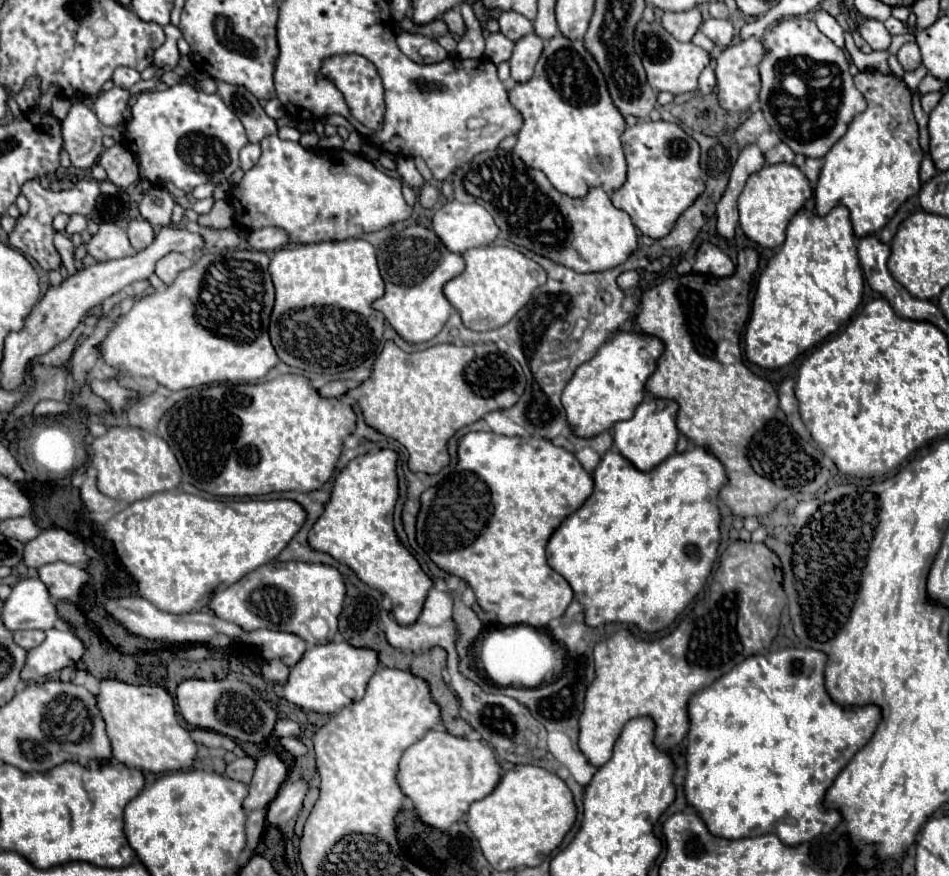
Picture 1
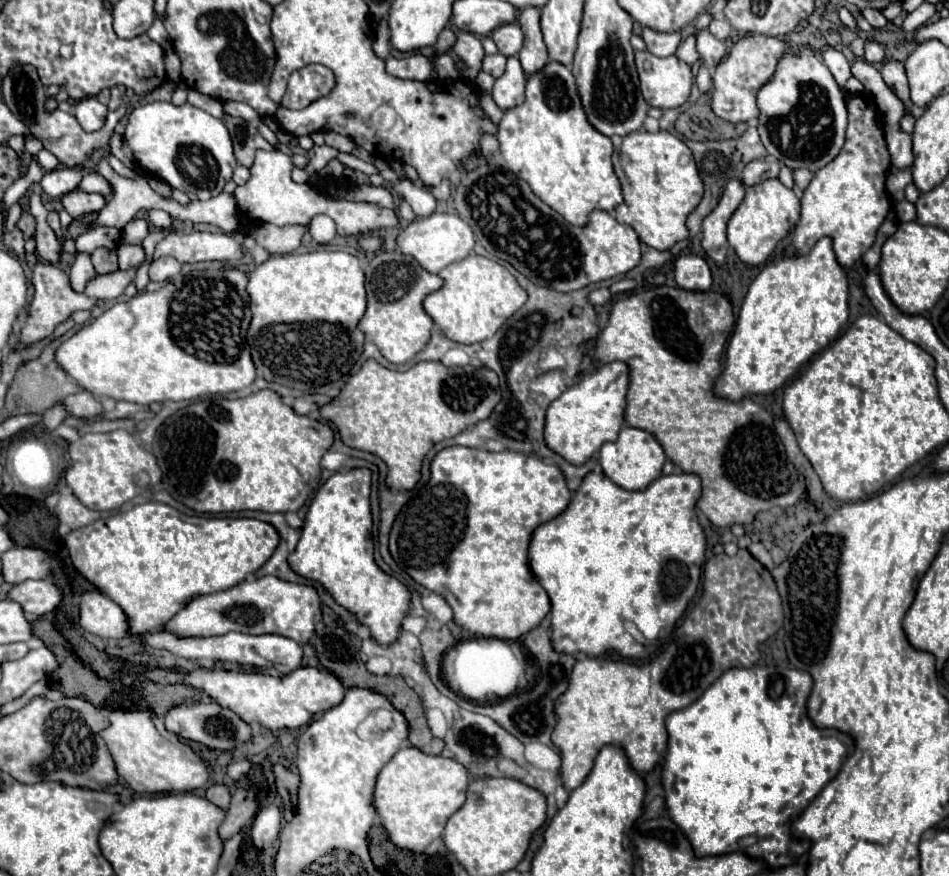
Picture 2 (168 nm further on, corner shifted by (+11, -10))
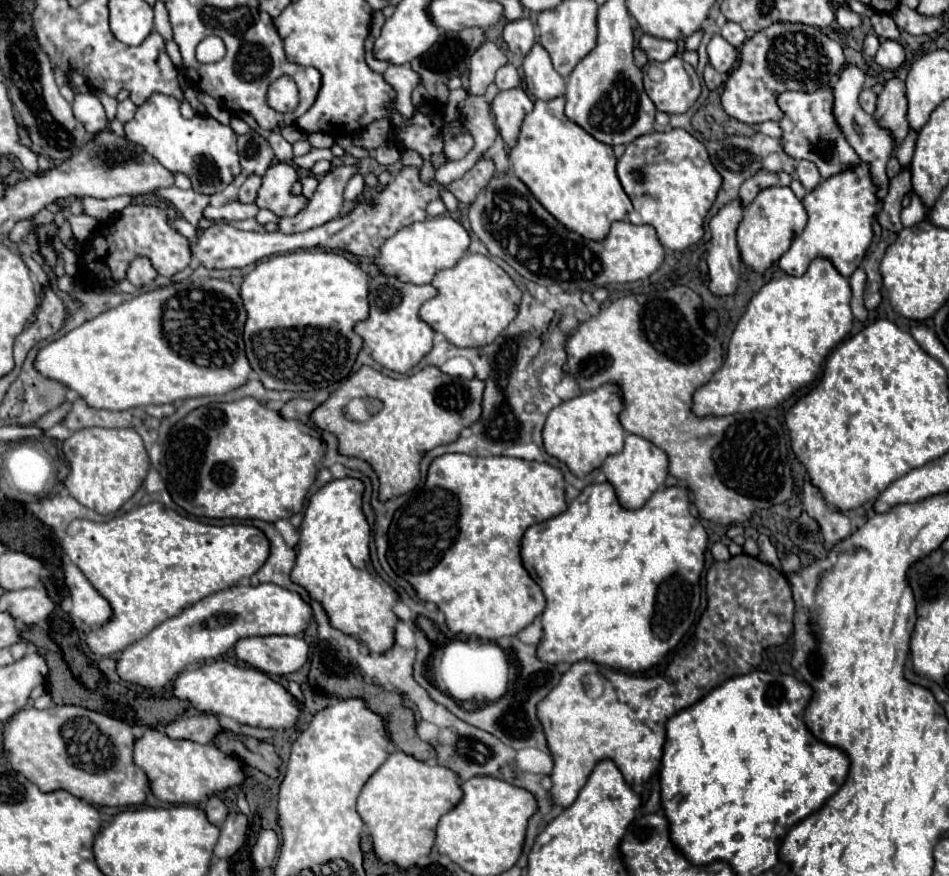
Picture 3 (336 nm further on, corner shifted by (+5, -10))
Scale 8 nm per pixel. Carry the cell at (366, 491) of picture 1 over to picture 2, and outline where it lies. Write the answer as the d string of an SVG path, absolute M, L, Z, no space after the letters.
M357 468L349 472L335 472L313 496L301 538L293 554L289 554L289 566L293 572L307 580L319 582L339 606L357 616L357 620L369 628L373 640L389 644L397 640L401 620L409 612L409 590L393 576L379 570L373 560L371 534L371 472Z

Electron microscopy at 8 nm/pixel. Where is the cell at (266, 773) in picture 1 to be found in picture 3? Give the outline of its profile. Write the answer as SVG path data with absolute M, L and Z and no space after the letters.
M231 812L227 816L227 820L221 824L221 836L219 842L215 846L215 856L219 858L231 858L245 842L245 834L247 834L247 816L241 812Z

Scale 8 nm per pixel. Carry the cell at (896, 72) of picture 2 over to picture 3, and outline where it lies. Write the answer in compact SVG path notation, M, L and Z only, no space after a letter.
M889 78L883 86L883 92L879 94L879 104L875 110L875 120L893 132L895 146L901 144L901 140L907 136L909 120L907 120L907 94L905 94L905 82L899 78Z

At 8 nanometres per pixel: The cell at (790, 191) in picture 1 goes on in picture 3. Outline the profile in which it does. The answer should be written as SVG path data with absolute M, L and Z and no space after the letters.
M783 186L763 188L757 194L757 198L745 208L743 220L737 226L739 252L743 262L755 272L765 272L787 252L793 238L799 232L803 232L805 224L807 224L807 212L791 188L783 188Z

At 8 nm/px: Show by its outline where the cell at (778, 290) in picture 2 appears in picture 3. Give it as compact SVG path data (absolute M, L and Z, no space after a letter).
M815 258L803 276L781 274L769 280L747 304L745 314L737 322L731 336L727 358L723 366L713 374L713 378L701 386L693 396L693 412L697 416L727 416L737 412L751 412L761 408L773 408L787 400L801 386L811 384L827 354L849 334L854 317L849 308L851 286L845 276L827 258Z

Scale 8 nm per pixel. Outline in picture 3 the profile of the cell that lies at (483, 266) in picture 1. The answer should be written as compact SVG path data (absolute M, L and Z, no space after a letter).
M467 254L455 268L435 274L431 282L439 294L427 300L419 316L451 344L461 348L479 348L491 344L517 316L521 302L521 290L509 278L509 274L483 254Z

